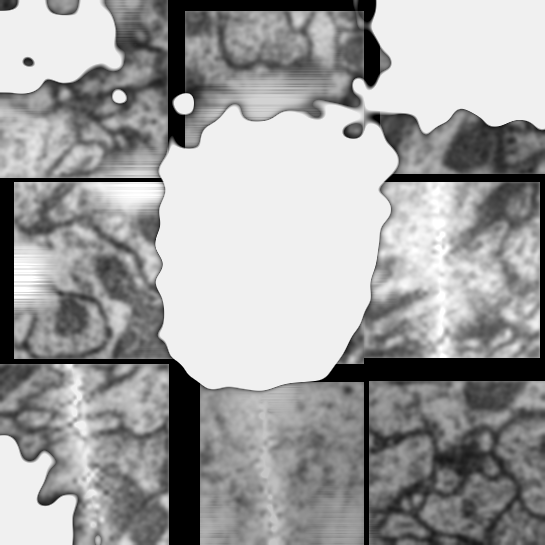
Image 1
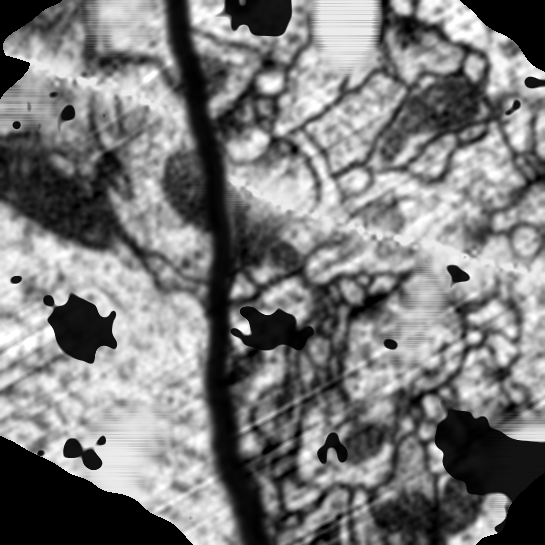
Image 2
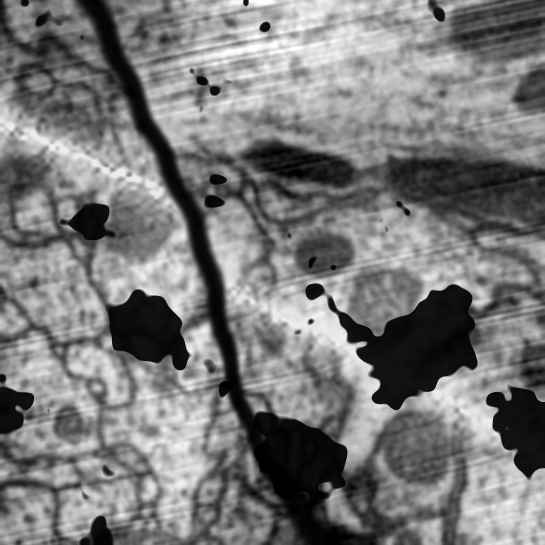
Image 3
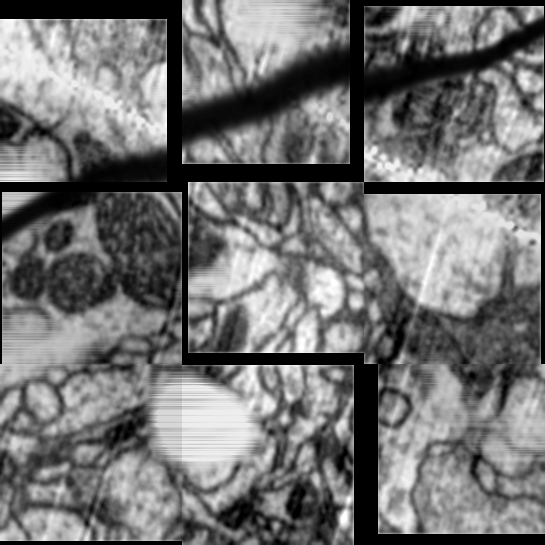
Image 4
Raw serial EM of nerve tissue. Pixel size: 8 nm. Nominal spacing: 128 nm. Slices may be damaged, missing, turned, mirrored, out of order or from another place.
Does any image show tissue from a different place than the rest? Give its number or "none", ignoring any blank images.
4

